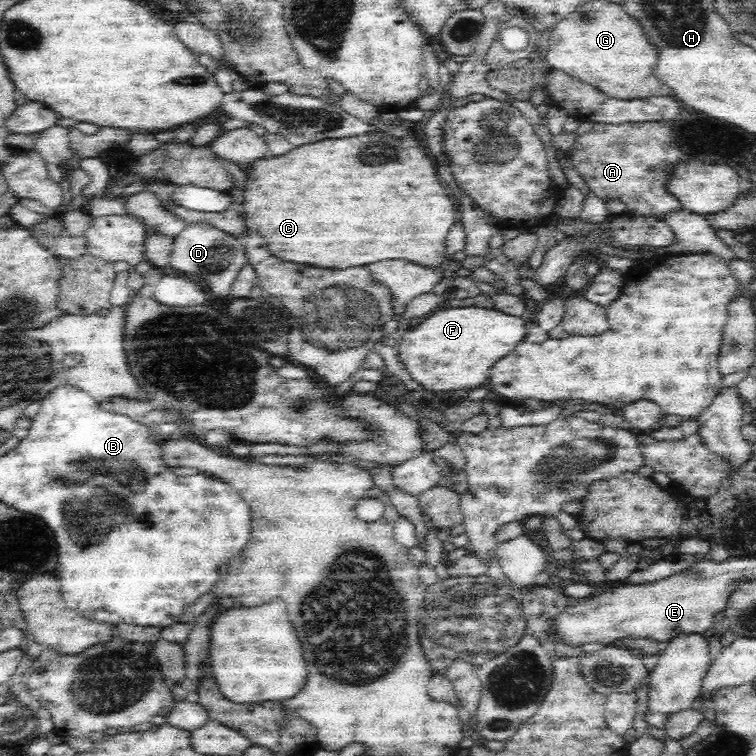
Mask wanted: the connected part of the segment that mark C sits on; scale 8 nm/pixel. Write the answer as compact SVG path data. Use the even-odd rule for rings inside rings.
M378 130L360 136L319 140L289 150L284 156L253 162L247 173L244 206L240 208L246 214L247 228L258 230L268 250L286 262L342 270L344 266L367 266L400 258L418 264L423 271L436 267L457 271L461 267L460 262L446 256L444 242L450 226L456 224L458 212L440 186L432 160L413 136L396 138Z

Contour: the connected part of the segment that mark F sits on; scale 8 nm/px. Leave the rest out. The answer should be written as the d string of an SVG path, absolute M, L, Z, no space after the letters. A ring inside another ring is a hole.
M474 305L449 307L431 314L418 326L408 328L395 348L406 372L426 388L426 395L487 386L484 382L489 382L490 366L516 348L529 325L519 316Z

